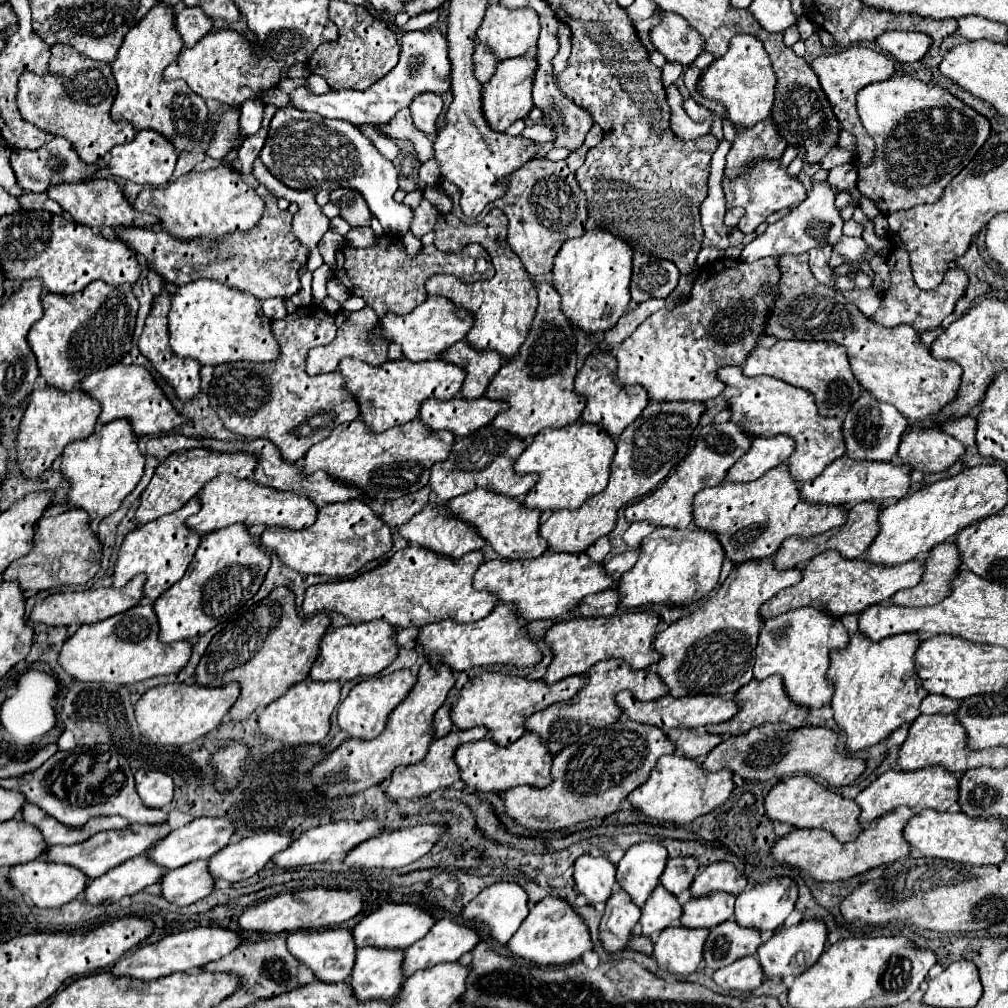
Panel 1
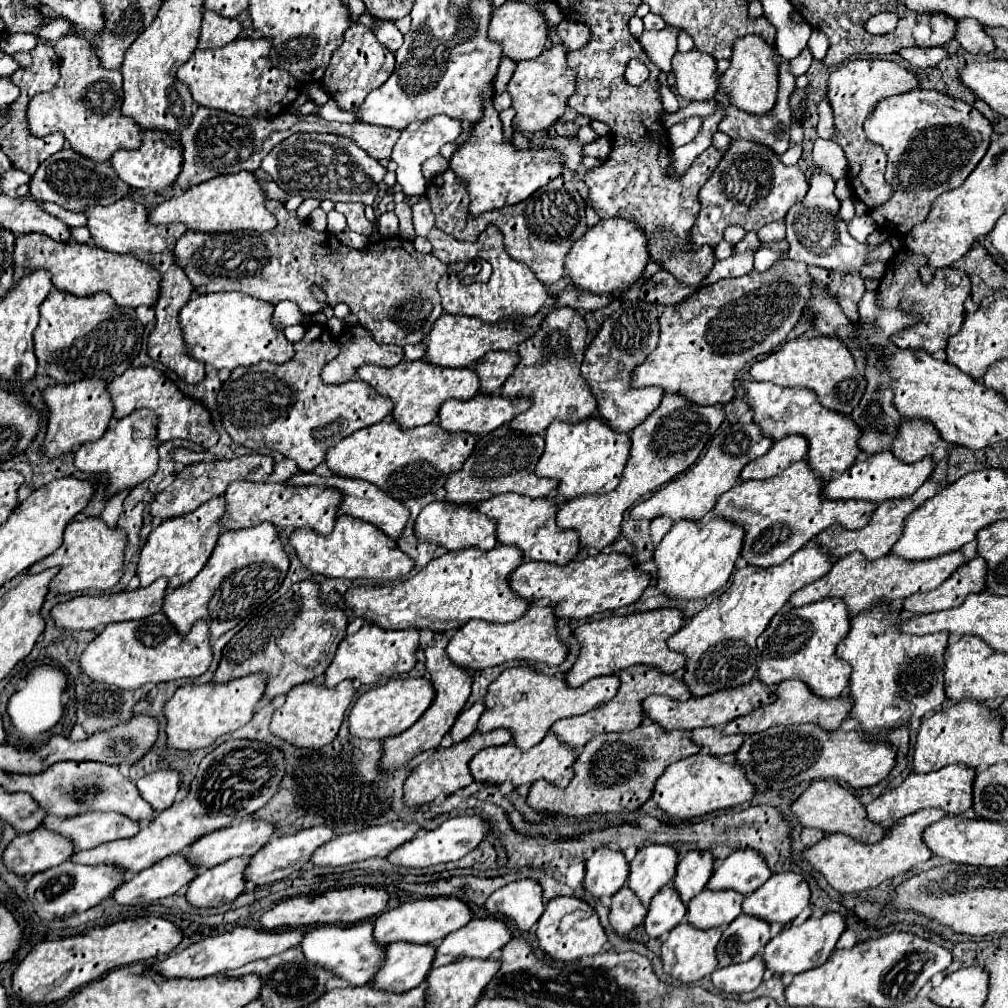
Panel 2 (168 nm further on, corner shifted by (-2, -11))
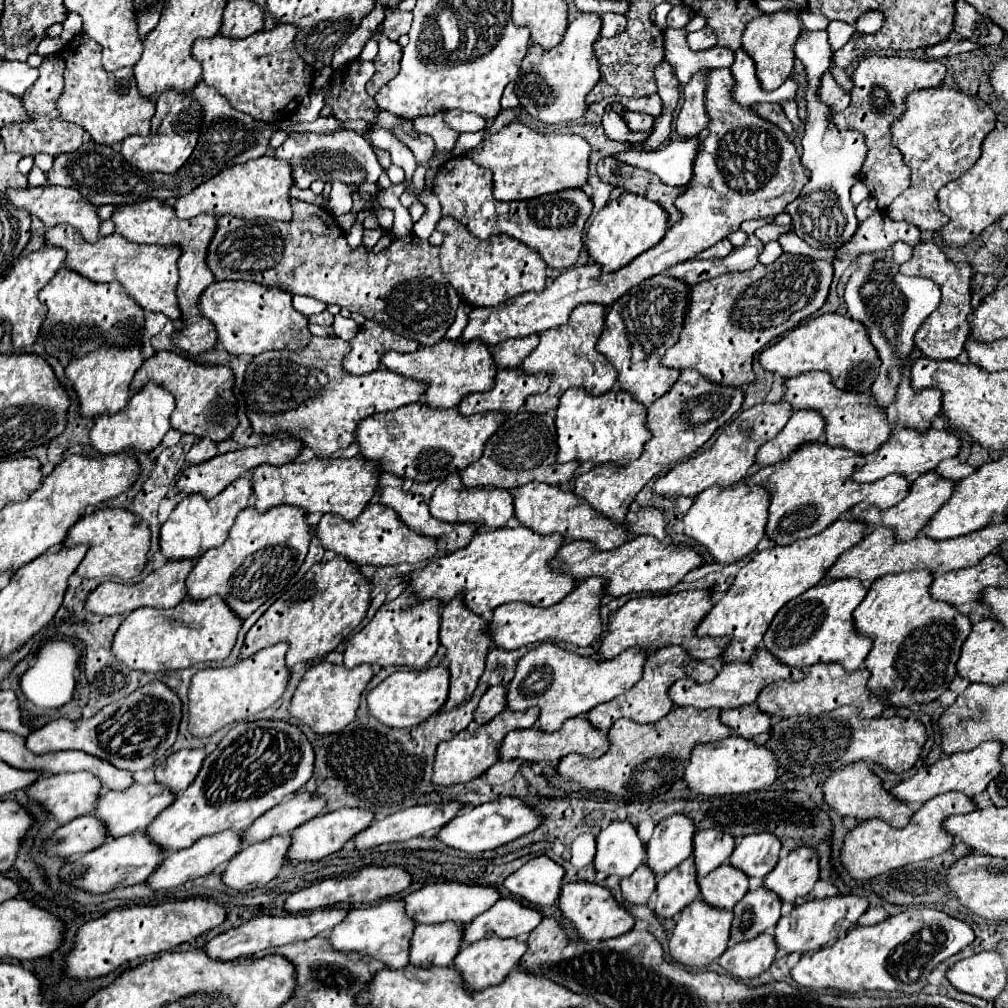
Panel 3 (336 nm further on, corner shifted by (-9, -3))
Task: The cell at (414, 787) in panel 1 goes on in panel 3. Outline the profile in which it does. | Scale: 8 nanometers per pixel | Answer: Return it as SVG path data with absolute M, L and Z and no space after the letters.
M528 709L528 711L502 711L500 715L496 715L492 721L484 723L484 725L472 725L464 731L460 731L456 737L444 741L438 745L436 749L436 757L434 757L434 773L432 773L432 785L442 785L442 787L450 787L450 785L458 785L458 783L466 783L470 779L480 777L492 763L498 761L496 753L498 753L498 745L500 741L506 737L506 733L514 731L514 729L528 729L536 725L536 709Z

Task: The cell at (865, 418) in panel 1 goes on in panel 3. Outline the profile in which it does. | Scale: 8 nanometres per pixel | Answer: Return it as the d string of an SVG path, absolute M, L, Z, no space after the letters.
M878 259L868 267L854 271L844 293L848 313L854 321L862 323L868 331L870 343L878 351L882 361L880 373L870 389L874 403L886 411L896 401L896 389L900 385L906 357L914 349L914 333L940 305L940 287L924 277L904 277L898 273L898 265L892 259Z

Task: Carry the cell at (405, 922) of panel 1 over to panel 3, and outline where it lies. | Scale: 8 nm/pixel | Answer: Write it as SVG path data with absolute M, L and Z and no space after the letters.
M430 883L424 885L420 891L410 893L408 897L404 897L404 909L406 915L414 921L414 923L424 923L424 925L436 925L436 923L444 923L444 921L454 921L454 923L470 923L476 915L484 913L486 909L490 909L496 901L500 899L500 893L494 887L480 887L480 885L466 885L466 883Z

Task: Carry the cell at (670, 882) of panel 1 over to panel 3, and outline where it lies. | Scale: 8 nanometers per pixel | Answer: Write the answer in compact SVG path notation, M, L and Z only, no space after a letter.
M704 829L694 835L694 863L698 877L706 877L712 869L728 863L728 857L734 851L734 839L728 833L714 829Z

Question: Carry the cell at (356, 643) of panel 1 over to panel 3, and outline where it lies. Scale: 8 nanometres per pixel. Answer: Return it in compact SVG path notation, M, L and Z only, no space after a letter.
M404 591L394 601L384 603L372 621L346 641L344 667L352 669L358 665L402 665L410 669L422 669L438 649L438 625L440 625L440 605L436 601L416 601L412 593Z

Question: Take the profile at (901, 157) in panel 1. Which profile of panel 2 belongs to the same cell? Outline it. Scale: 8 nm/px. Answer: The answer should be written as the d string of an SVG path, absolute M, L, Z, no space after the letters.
M913 89L883 99L865 121L867 137L887 153L885 179L893 187L893 197L871 211L877 227L889 235L905 235L923 223L935 197L959 187L983 159L991 131L991 123L975 107L939 91Z

